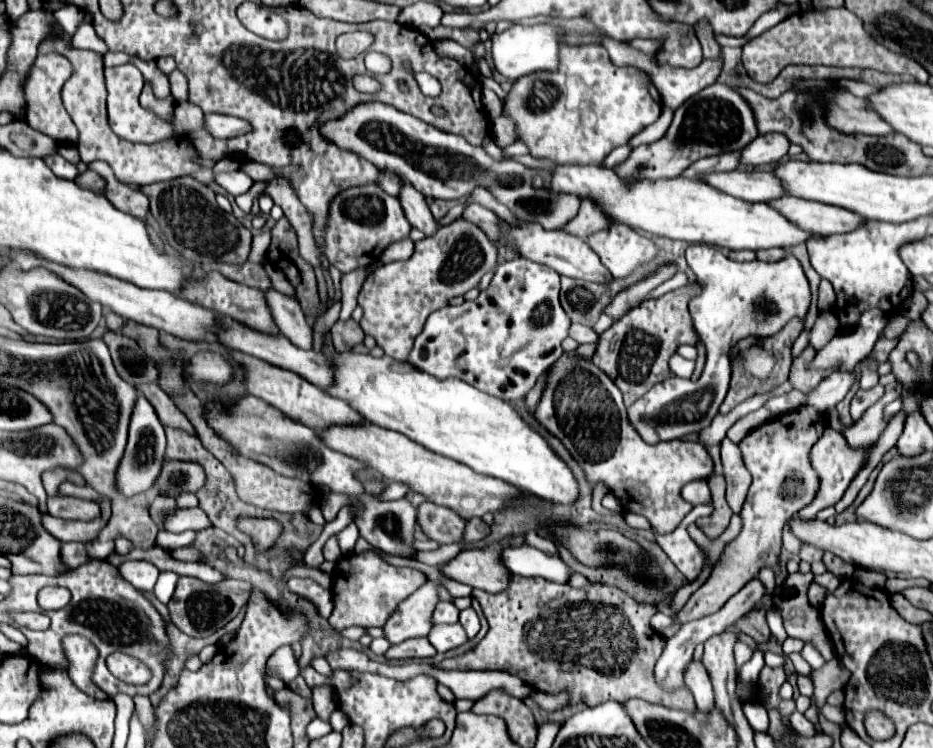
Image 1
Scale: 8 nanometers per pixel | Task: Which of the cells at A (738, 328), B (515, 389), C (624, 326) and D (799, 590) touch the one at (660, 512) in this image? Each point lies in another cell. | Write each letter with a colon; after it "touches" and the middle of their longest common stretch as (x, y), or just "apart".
A: touches (642, 437)
B: touches (554, 363)
C: touches (611, 379)
D: apart

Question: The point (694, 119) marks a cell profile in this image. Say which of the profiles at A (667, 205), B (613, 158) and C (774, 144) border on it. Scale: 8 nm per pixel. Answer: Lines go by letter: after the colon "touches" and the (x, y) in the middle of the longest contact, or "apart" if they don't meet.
A: touches (641, 180)
B: touches (623, 160)
C: touches (749, 142)

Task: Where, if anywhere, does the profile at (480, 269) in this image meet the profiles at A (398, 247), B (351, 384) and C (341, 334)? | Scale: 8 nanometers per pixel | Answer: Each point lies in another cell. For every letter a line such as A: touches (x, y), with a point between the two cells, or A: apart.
A: touches (400, 259)
B: touches (396, 359)
C: touches (361, 327)

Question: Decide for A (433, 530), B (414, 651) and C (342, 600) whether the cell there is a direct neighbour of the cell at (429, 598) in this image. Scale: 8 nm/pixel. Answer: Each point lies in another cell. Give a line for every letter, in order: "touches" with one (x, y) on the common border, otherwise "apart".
A: apart
B: touches (409, 639)
C: touches (402, 601)

